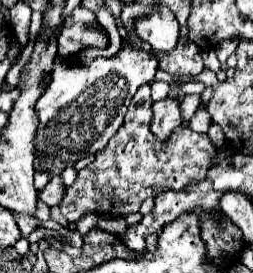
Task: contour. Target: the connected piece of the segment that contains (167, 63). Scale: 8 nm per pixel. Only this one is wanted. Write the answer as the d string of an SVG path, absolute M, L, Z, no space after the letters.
M181 26L177 46L171 52L157 52L157 60L161 70L177 78L195 78L205 68L199 48L187 38L187 26Z

